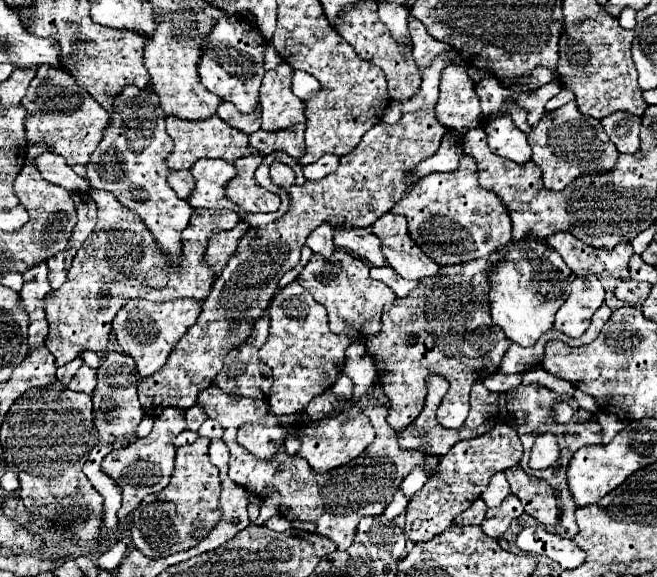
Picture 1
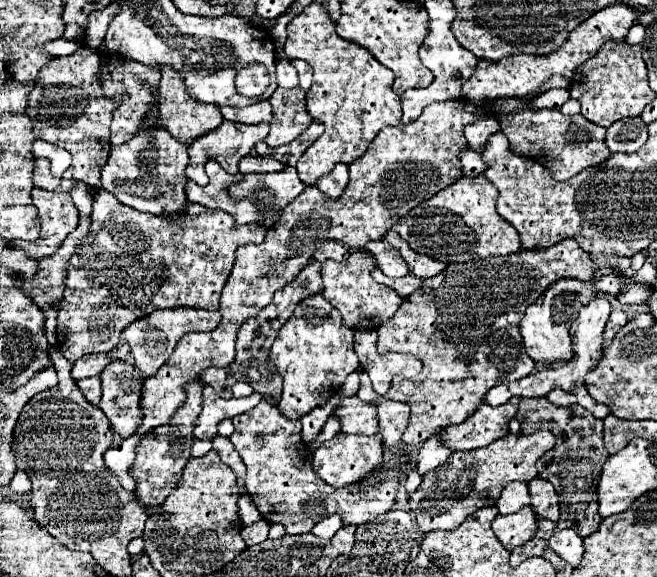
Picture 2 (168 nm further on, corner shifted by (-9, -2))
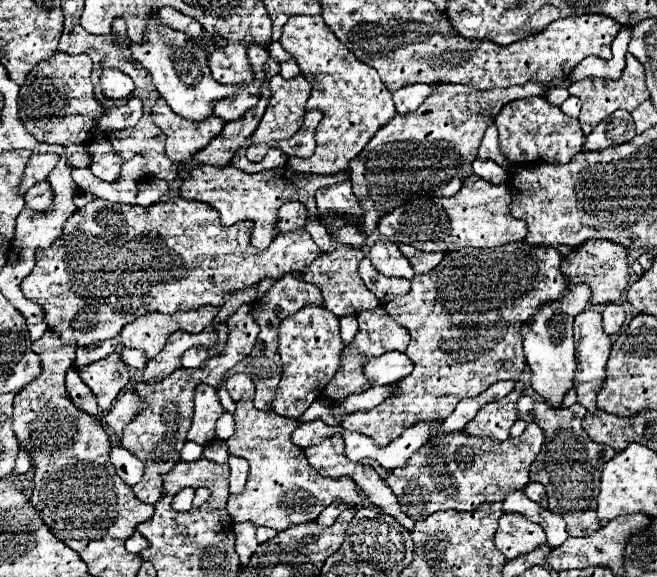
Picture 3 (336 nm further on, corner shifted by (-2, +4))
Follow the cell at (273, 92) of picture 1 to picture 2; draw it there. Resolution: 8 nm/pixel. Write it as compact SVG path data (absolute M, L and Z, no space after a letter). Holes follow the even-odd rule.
M277 87L269 101L273 105L275 119L271 123L271 131L265 137L265 141L271 147L279 147L293 141L313 121L313 117L307 113L305 91L301 87L293 87L293 89Z

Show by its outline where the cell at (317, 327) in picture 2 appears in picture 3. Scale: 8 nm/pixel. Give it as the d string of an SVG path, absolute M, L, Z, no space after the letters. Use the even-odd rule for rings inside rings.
M304 307L300 313L294 313L294 317L288 317L280 325L278 335L278 351L282 357L284 375L272 399L274 413L298 419L310 407L310 403L320 397L324 385L328 385L328 381L334 377L342 349L344 343L338 331L338 317L334 313L328 313L328 309Z

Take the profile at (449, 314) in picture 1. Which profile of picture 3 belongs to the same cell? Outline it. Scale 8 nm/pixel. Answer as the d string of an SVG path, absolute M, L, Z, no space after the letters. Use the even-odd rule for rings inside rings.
M518 241L494 249L460 249L456 253L446 253L432 273L414 275L412 289L406 295L394 297L384 307L388 315L406 327L412 337L406 355L414 363L414 373L404 377L404 381L394 383L394 395L372 411L356 411L346 415L342 419L342 427L368 435L378 447L384 447L418 421L448 417L460 399L476 397L496 381L520 379L518 375L526 367L526 357L522 351L522 325L526 325L542 305L558 301L564 295L566 281L560 273L560 261L562 255L552 247L532 247L526 241Z

